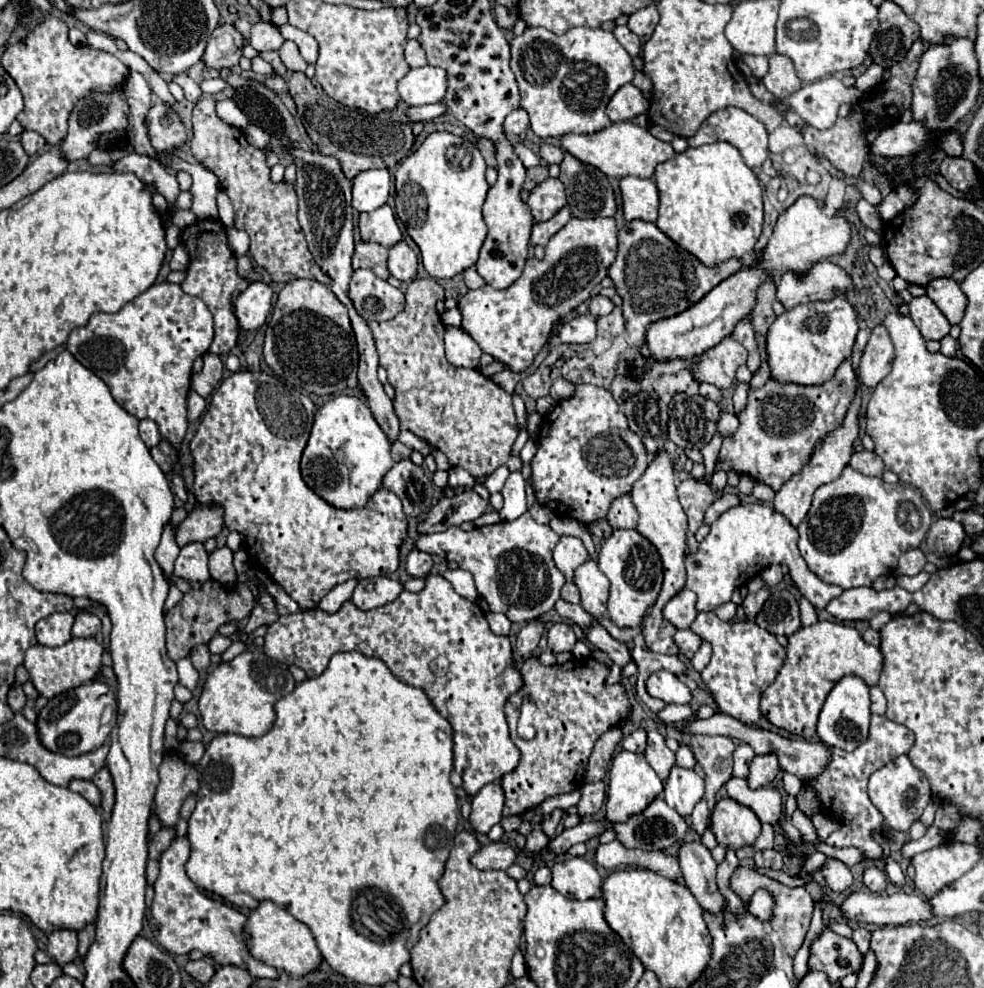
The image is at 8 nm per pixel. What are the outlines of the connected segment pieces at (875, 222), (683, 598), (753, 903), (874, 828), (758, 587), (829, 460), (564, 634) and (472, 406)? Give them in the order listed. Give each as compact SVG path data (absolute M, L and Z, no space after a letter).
M860 199L860 201L856 203L856 211L858 211L858 215L860 215L860 219L862 219L862 223L864 223L866 227L870 227L870 229L874 229L874 231L878 231L878 229L882 227L882 221L876 217L874 205L870 205L868 201Z
M680 589L662 609L662 617L666 621L670 621L674 627L678 629L688 629L690 623L696 619L696 609L694 609L694 603L696 603L696 595L690 591L690 589Z
M756 891L748 903L748 911L758 919L770 919L774 899L770 899L768 891Z
M872 715L870 735L860 747L856 747L854 751L840 751L836 747L830 747L832 757L830 757L824 773L820 773L812 781L804 781L806 785L810 785L816 791L822 813L838 823L838 829L826 839L828 845L832 845L832 847L856 847L864 853L862 861L876 861L882 857L882 845L874 839L874 833L880 833L886 841L890 841L892 839L890 827L884 821L882 813L870 803L870 797L866 793L866 785L868 785L870 775L876 769L884 767L894 757L908 753L912 745L914 745L914 733L910 729L906 729L904 725L894 723L886 717Z
M756 577L756 579L752 579L752 581L748 583L748 595L746 595L742 607L744 607L746 617L748 617L750 621L756 619L758 611L762 609L764 601L768 599L768 595L770 595L770 593L768 593L768 589L764 587L764 583L760 581L760 577Z
M858 393L858 397L856 397L856 401L852 403L852 407L850 407L850 411L848 411L848 415L846 415L846 419L844 419L844 425L838 427L838 431L832 431L832 433L824 439L824 443L822 443L820 447L816 447L816 451L814 451L810 463L802 469L802 473L800 473L800 475L794 475L794 479L790 479L790 483L784 483L782 489L776 493L776 499L774 499L774 503L772 503L772 505L774 505L774 511L780 513L780 515L784 515L790 525L798 527L798 525L802 523L802 519L806 517L806 513L808 513L808 509L810 509L814 491L816 491L820 485L838 479L840 473L842 473L842 469L848 465L850 455L852 455L852 445L854 445L854 441L856 441L856 437L858 437L858 407L860 407L860 393Z
M554 623L548 629L548 647L554 653L562 653L562 651L572 651L576 643L576 633L568 623Z
M412 279L406 287L406 307L390 321L368 321L368 327L372 331L372 337L374 337L374 343L376 343L376 351L378 351L378 357L380 357L380 367L386 369L388 373L388 383L394 387L396 391L396 399L394 399L394 413L398 415L400 419L400 429L408 429L412 431L416 437L420 437L422 441L426 441L430 447L442 451L448 461L450 461L450 467L462 467L466 469L474 479L480 479L484 475L490 475L492 471L496 471L500 465L506 465L510 471L520 471L522 469L522 459L518 455L512 455L512 445L518 437L518 421L516 421L516 413L514 413L514 407L512 407L512 395L506 393L500 385L496 385L490 377L482 375L478 369L464 369L464 367L454 367L452 363L446 361L444 357L444 333L446 333L446 327L436 311L436 303L444 299L444 289L440 287L440 283L436 279Z

